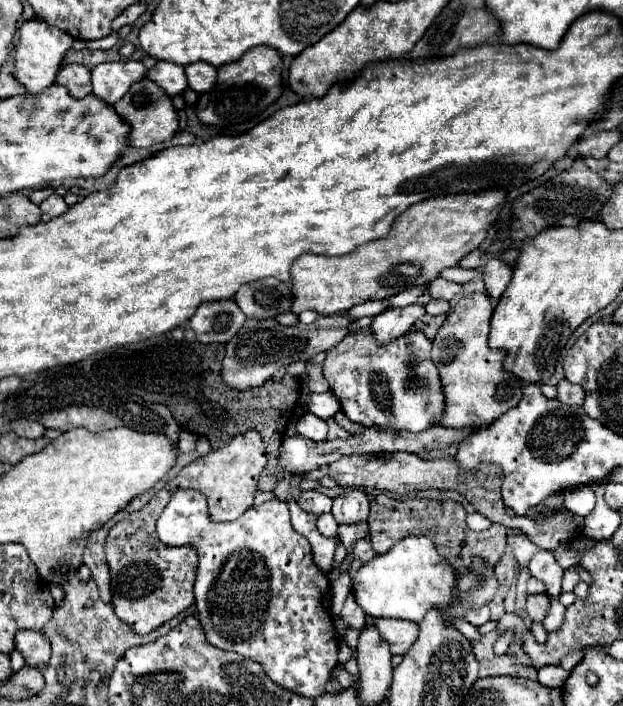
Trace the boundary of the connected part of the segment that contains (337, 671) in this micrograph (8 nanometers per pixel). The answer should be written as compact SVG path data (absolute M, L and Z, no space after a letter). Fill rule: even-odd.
M336 666L336 668L332 670L332 678L340 684L340 688L350 688L350 686L354 684L352 674L348 674L346 668L342 668L342 666Z

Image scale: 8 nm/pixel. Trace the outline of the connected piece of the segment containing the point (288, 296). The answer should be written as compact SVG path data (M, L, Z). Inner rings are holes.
M264 278L252 284L244 284L236 292L234 302L248 318L262 320L262 318L276 318L278 314L290 312L294 296L292 296L290 282Z

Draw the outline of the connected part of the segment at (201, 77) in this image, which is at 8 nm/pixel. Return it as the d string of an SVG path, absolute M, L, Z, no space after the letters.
M196 62L196 64L188 64L186 68L186 78L188 78L188 86L192 90L196 90L198 94L208 92L216 80L218 80L218 68L208 64L208 62Z

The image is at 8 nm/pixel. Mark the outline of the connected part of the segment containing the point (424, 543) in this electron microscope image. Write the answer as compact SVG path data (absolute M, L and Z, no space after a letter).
M410 536L400 540L390 552L362 564L354 574L352 590L356 604L368 618L402 618L420 622L428 608L448 608L452 604L452 588L456 570L438 556L432 540L424 536Z

